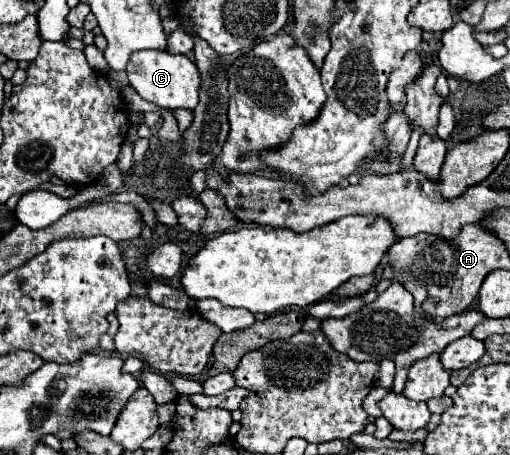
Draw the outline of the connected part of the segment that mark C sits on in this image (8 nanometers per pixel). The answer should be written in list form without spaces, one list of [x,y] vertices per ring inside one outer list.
[[[148,49],[148,51],[134,51],[130,55],[128,67],[128,81],[130,85],[138,91],[138,95],[146,101],[156,103],[158,107],[166,109],[194,109],[198,105],[198,87],[200,87],[200,77],[196,65],[186,57],[186,55],[172,55],[168,51],[160,49]]]

